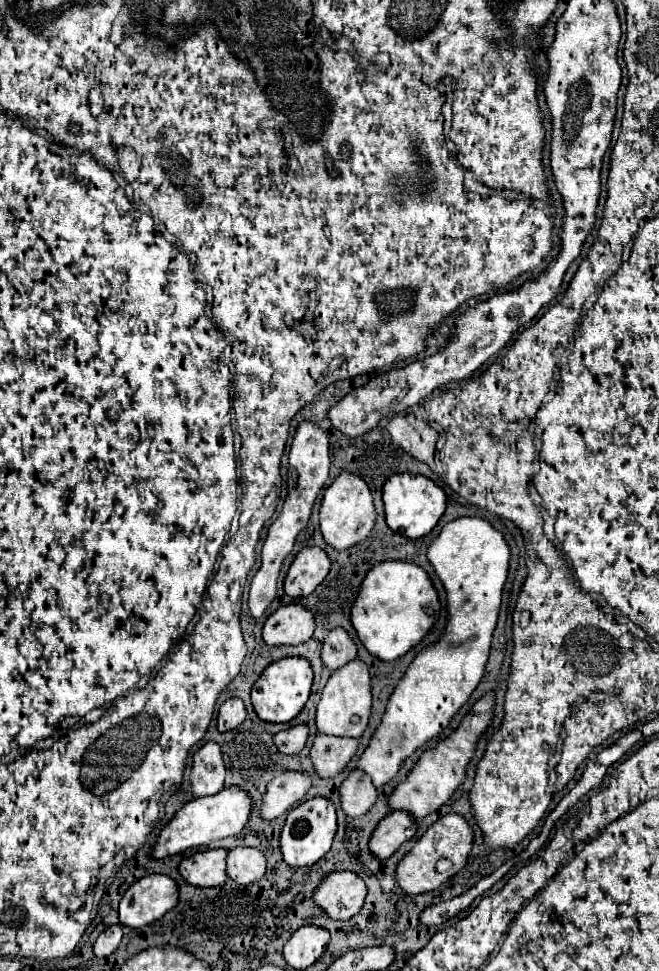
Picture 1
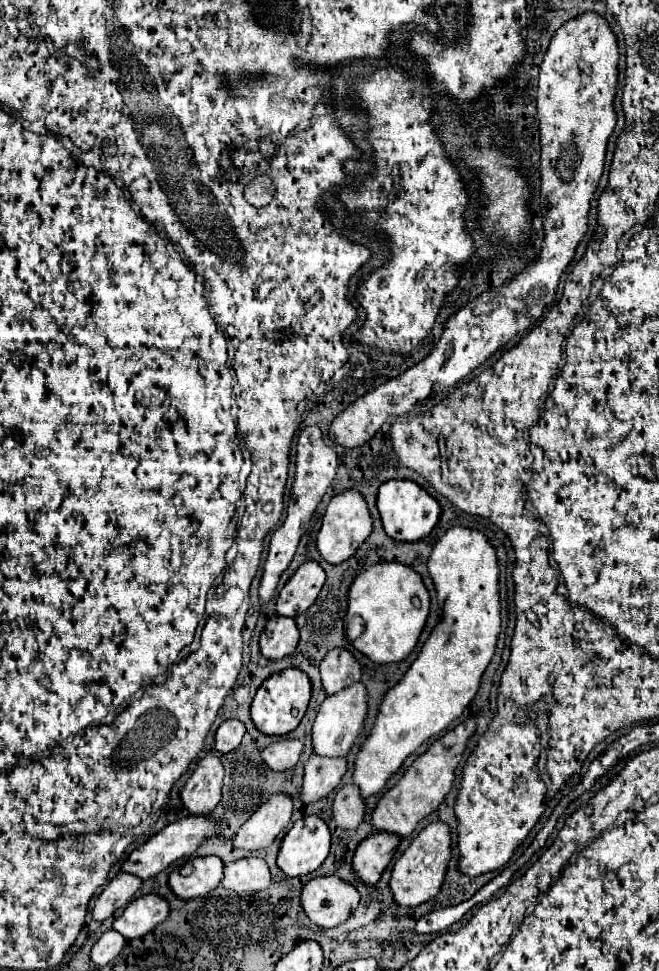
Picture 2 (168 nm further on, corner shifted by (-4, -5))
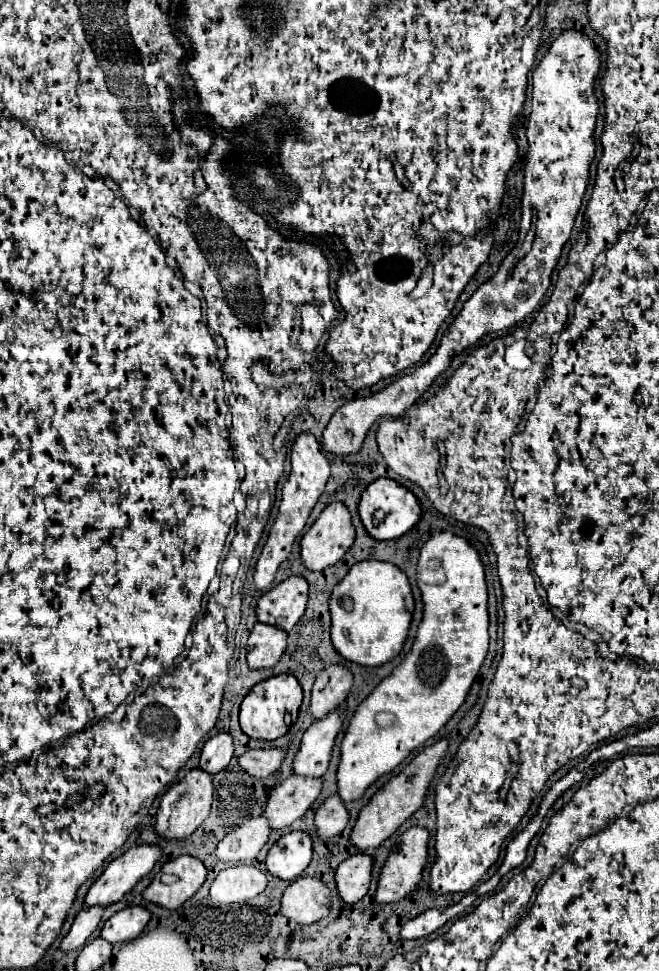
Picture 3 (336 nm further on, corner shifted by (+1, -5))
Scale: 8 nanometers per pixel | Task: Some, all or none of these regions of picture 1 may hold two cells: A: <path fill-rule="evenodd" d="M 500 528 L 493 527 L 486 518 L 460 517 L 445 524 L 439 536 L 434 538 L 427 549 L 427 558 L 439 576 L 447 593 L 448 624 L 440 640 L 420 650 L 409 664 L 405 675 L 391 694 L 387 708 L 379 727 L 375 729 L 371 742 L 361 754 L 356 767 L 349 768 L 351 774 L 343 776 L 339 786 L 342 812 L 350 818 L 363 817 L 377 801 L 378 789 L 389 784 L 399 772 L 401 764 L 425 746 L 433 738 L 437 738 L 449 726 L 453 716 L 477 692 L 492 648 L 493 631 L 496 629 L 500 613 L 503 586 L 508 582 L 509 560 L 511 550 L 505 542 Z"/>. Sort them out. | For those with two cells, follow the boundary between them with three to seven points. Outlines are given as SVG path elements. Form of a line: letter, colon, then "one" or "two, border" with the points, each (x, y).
A: two, border (356, 767), (360, 767), (378, 788)

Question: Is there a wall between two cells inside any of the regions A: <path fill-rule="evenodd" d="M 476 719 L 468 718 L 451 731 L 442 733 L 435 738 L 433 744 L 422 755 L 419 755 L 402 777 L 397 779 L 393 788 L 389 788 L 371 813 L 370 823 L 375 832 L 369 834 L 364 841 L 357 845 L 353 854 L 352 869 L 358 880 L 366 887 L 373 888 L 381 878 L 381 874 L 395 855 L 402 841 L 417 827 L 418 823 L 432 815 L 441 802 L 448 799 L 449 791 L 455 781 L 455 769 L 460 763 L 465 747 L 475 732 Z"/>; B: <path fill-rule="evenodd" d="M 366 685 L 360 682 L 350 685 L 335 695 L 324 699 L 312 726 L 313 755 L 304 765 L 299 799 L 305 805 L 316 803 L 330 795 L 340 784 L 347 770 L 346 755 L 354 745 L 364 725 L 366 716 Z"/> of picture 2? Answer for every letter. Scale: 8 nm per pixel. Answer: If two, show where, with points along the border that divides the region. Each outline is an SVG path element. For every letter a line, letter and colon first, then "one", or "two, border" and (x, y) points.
A: two, border (375, 831), (390, 832), (400, 838)
B: two, border (313, 754), (329, 756), (345, 757)

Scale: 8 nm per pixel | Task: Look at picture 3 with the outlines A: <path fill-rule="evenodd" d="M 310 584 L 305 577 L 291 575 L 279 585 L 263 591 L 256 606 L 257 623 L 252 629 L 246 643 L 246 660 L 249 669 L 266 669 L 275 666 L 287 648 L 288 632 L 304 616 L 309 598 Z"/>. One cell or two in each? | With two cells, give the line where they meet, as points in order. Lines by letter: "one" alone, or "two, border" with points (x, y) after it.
A: two, border (258, 622), (261, 621), (283, 628), (287, 632)

